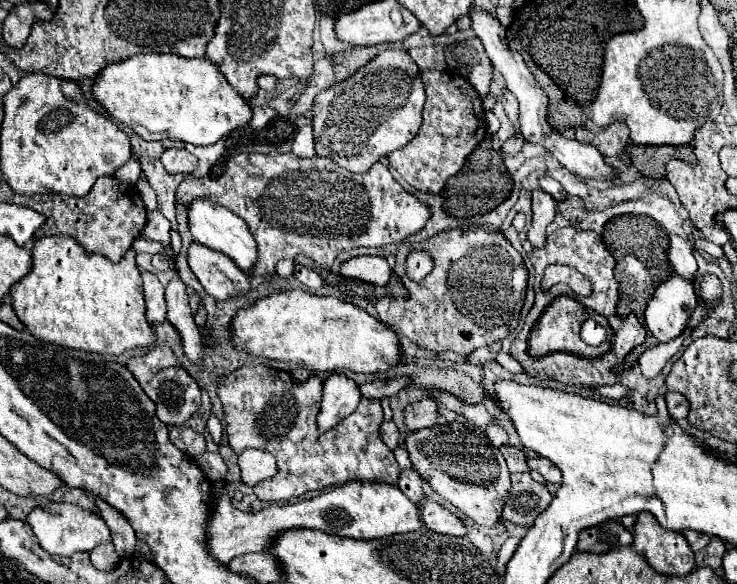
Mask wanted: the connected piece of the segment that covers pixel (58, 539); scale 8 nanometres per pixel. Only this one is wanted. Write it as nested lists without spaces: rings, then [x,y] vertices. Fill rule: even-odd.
[[[46,503],[34,507],[28,513],[28,523],[34,529],[34,535],[40,541],[40,547],[50,555],[74,555],[78,551],[92,551],[98,543],[110,541],[110,529],[100,515],[86,511],[74,503]]]

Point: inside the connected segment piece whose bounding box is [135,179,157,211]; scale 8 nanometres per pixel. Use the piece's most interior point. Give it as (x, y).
(147, 194)

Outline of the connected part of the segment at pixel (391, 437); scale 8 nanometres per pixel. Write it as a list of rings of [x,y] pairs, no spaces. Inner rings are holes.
[[[384,421],[384,423],[380,425],[380,437],[382,437],[382,441],[388,445],[390,451],[396,449],[396,445],[398,445],[398,429],[396,429],[394,421]]]

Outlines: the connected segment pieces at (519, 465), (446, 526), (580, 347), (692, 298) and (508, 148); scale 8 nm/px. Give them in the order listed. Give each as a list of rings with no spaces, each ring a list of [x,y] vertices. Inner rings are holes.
[[[502,445],[500,451],[502,451],[502,455],[504,455],[506,463],[508,463],[510,473],[526,473],[526,471],[530,471],[528,465],[526,465],[526,457],[524,457],[524,453],[522,453],[520,447]]]
[[[424,501],[422,507],[422,521],[428,529],[444,535],[454,535],[454,537],[464,537],[466,535],[466,525],[452,515],[448,509],[440,507],[434,501]]]
[[[566,295],[556,297],[546,307],[542,317],[536,321],[536,327],[530,331],[530,339],[528,339],[530,349],[528,349],[528,353],[532,357],[542,357],[542,355],[548,355],[552,351],[568,351],[568,353],[574,353],[574,355],[580,355],[580,357],[588,357],[588,359],[600,357],[604,353],[602,347],[590,347],[578,335],[574,335],[576,331],[580,331],[578,327],[582,327],[582,323],[586,319],[588,319],[588,309],[580,301],[576,301],[572,297],[566,297]]]
[[[670,275],[646,307],[646,327],[660,341],[668,343],[682,335],[698,305],[698,297],[692,281],[686,281],[678,275]]]
[[[516,133],[516,135],[512,135],[512,137],[504,143],[502,153],[504,153],[504,155],[516,155],[516,153],[522,149],[522,145],[524,145],[524,139],[522,139],[520,133]]]

